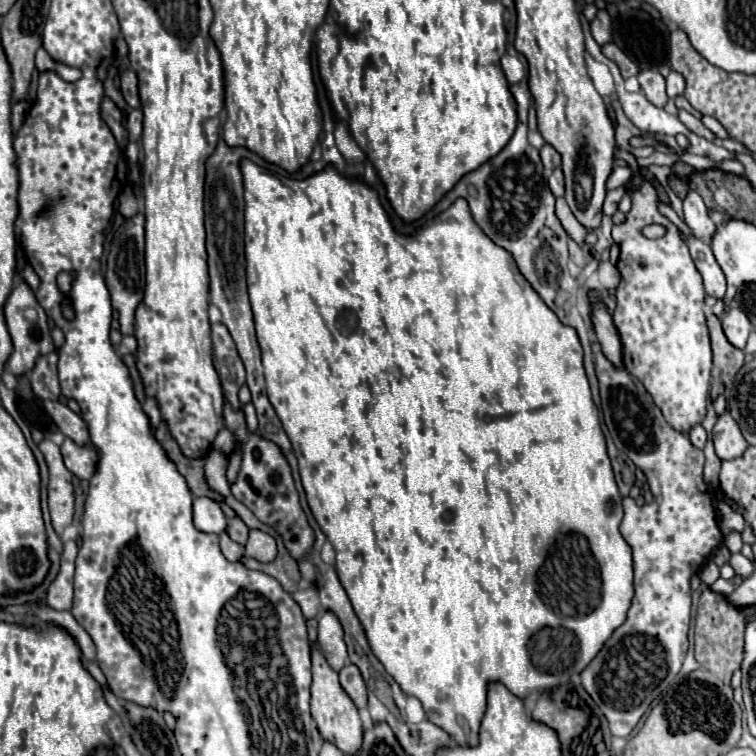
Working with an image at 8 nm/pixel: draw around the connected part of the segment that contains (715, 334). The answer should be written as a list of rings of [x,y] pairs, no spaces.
[[[708,314],[708,330],[712,338],[712,354],[714,354],[714,366],[712,366],[712,390],[710,398],[712,402],[724,392],[724,388],[734,380],[736,372],[744,364],[744,352],[738,348],[732,348],[728,344],[720,320],[714,314]]]

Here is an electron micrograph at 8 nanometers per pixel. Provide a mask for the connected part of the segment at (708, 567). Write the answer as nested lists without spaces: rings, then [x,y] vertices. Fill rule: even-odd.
[[[707,561],[708,563],[704,564],[702,567],[699,576],[701,580],[711,586],[717,579],[720,578],[720,568],[712,561]]]

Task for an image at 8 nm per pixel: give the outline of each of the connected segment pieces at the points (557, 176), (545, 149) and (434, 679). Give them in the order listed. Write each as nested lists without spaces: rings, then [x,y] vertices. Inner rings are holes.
[[[556,168],[548,180],[548,186],[552,190],[552,194],[558,198],[558,196],[564,196],[564,176],[562,176],[562,170]]]
[[[544,144],[544,146],[540,148],[540,158],[542,158],[544,166],[550,168],[550,170],[554,170],[556,166],[560,166],[560,154],[558,154],[550,144]]]
[[[242,160],[240,168],[242,168],[242,176],[244,176],[244,202],[246,202],[246,206],[244,206],[246,284],[248,284],[250,306],[254,312],[256,338],[258,338],[258,344],[262,350],[262,364],[264,364],[264,376],[266,376],[266,386],[268,386],[268,398],[270,398],[270,404],[274,406],[290,442],[292,442],[294,454],[298,458],[302,486],[304,486],[306,498],[310,502],[310,510],[312,510],[316,522],[320,524],[322,532],[326,534],[326,538],[334,546],[336,572],[338,572],[340,584],[344,586],[344,590],[354,606],[354,612],[366,630],[366,636],[368,636],[374,656],[384,664],[386,672],[400,684],[400,688],[408,696],[416,696],[422,702],[428,720],[432,720],[436,726],[444,728],[454,738],[456,744],[476,744],[480,720],[482,720],[484,708],[486,708],[486,688],[490,682],[502,682],[512,694],[516,694],[520,698],[524,698],[528,692],[534,692],[536,688],[554,688],[556,684],[560,684],[560,680],[568,678],[568,674],[564,674],[564,672],[582,672],[582,668],[586,668],[590,664],[590,660],[604,646],[608,636],[612,636],[612,632],[624,622],[624,616],[628,612],[628,604],[632,602],[632,592],[634,592],[634,588],[632,588],[632,550],[618,530],[622,516],[624,516],[622,496],[618,492],[614,472],[610,466],[610,458],[606,452],[606,440],[604,440],[604,434],[600,428],[598,410],[592,402],[588,378],[586,378],[584,364],[582,364],[582,346],[580,346],[578,334],[572,326],[564,326],[558,320],[558,316],[544,304],[544,300],[538,296],[538,292],[520,274],[512,254],[508,250],[504,250],[502,246],[494,244],[482,232],[482,228],[474,222],[468,202],[464,198],[458,198],[456,202],[452,202],[450,208],[446,208],[444,212],[440,212],[438,216],[428,220],[422,228],[416,230],[414,236],[406,236],[406,234],[398,234],[394,230],[394,226],[390,224],[390,218],[378,198],[378,192],[374,188],[370,188],[368,184],[364,184],[360,180],[352,180],[352,178],[342,176],[330,164],[304,180],[286,178],[286,176],[266,172],[264,168],[256,166],[250,160]],[[582,540],[586,540],[588,548],[586,546],[580,548]]]

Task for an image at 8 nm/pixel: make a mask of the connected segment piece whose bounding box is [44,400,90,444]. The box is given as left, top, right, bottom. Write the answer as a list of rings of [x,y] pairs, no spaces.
[[[46,400],[44,402],[44,408],[46,412],[50,414],[50,418],[54,420],[54,424],[68,436],[72,438],[76,444],[86,444],[90,434],[88,434],[88,428],[84,424],[84,420],[72,412],[68,406],[64,406],[62,402],[52,402],[52,400]]]

